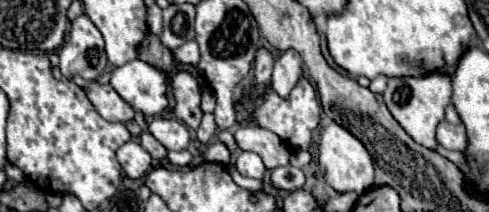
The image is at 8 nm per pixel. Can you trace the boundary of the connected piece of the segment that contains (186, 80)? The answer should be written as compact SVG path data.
M179 71L171 77L171 87L173 87L175 99L177 99L175 117L189 127L199 127L203 113L199 109L201 91L199 91L195 77L185 71Z

